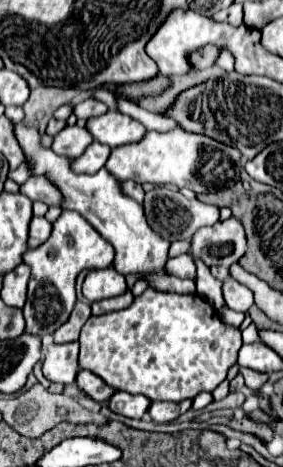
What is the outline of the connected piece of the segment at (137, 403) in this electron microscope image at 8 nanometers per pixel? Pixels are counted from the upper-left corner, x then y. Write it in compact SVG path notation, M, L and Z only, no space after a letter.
M113 393L109 399L109 409L117 415L123 417L131 417L131 419L141 419L147 413L147 407L151 405L151 401L147 401L147 397L139 397L139 395L131 395L131 393Z

